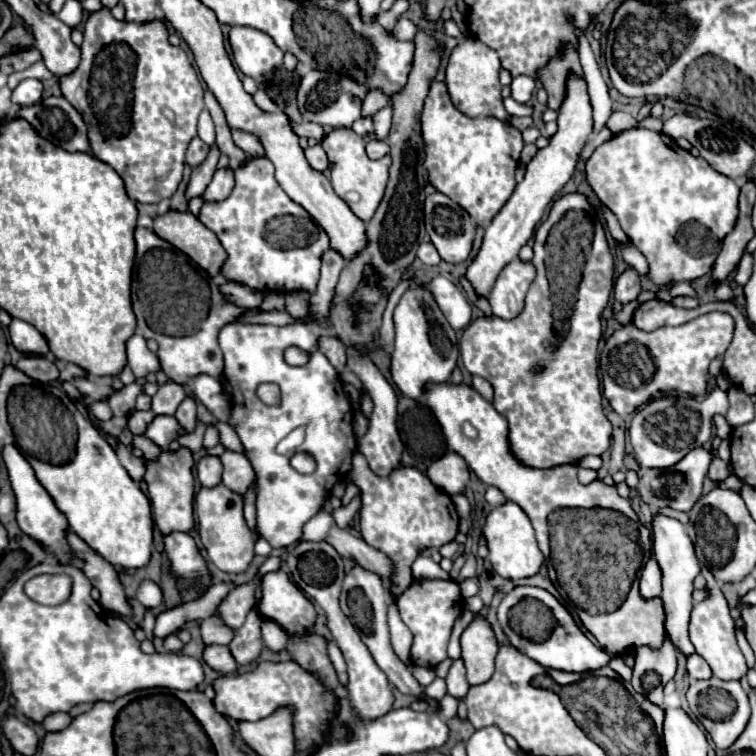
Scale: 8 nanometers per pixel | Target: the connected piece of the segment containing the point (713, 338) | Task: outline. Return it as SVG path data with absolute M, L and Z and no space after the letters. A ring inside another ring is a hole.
M710 312L696 320L690 320L682 326L662 326L654 332L638 330L634 324L622 326L616 330L604 344L600 354L600 370L602 370L602 386L604 396L620 416L632 414L636 408L646 404L656 394L688 394L688 396L704 396L708 388L708 366L716 356L722 356L732 340L734 320L722 312Z

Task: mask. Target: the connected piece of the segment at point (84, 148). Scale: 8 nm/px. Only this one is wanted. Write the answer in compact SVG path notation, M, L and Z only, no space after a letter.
M62 96L44 98L40 104L20 108L12 118L24 118L34 130L66 152L88 152L86 124Z

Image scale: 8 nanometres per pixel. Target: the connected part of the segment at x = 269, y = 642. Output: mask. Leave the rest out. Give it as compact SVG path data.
M270 620L262 622L262 638L264 638L264 646L270 652L284 650L288 642L288 634L276 622L270 622Z

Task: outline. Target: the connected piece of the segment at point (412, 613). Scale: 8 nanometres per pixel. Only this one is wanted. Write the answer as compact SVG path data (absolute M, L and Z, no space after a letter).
M428 580L428 582L414 582L402 596L398 598L398 608L404 624L410 628L414 642L412 642L412 662L424 668L436 668L448 654L448 640L452 634L452 626L456 618L464 610L464 600L460 588L452 580Z

